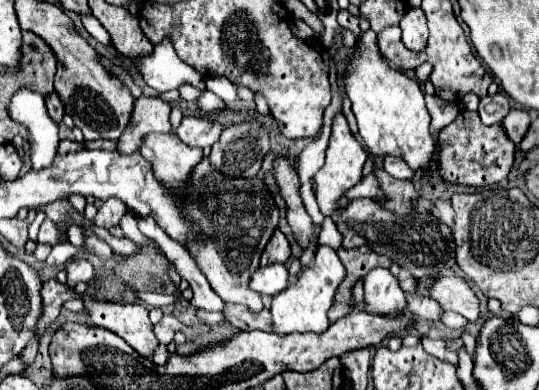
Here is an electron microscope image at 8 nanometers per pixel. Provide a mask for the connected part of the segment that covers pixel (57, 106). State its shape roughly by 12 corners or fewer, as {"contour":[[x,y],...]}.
{"contour":[[57,92],[47,94],[49,116],[55,122],[63,120],[65,108]]}

